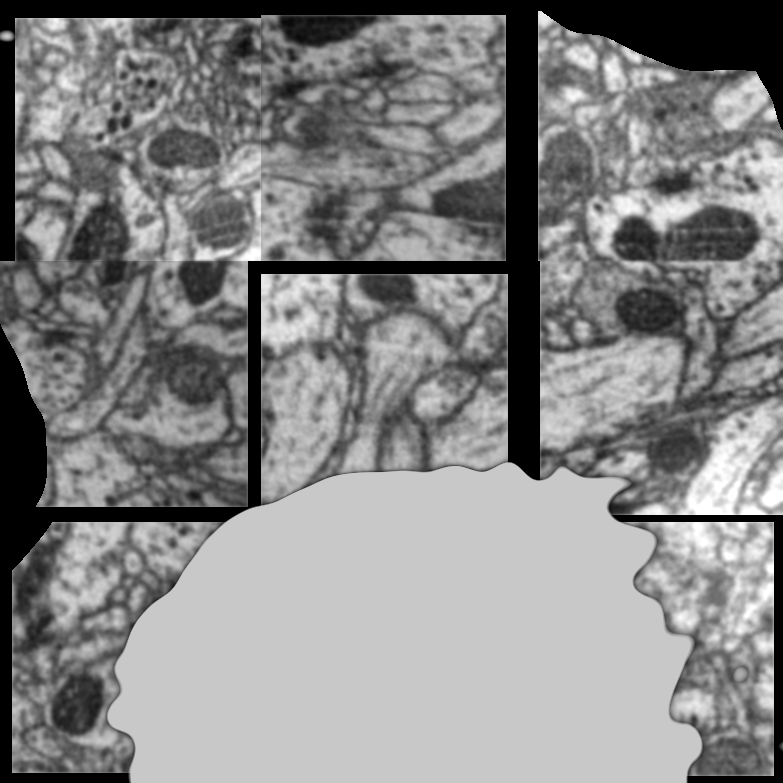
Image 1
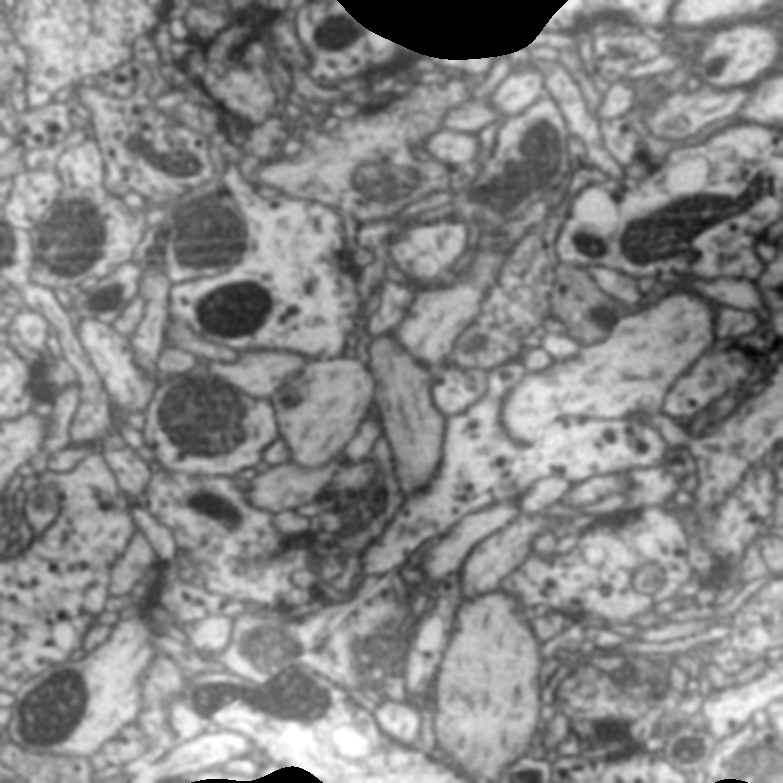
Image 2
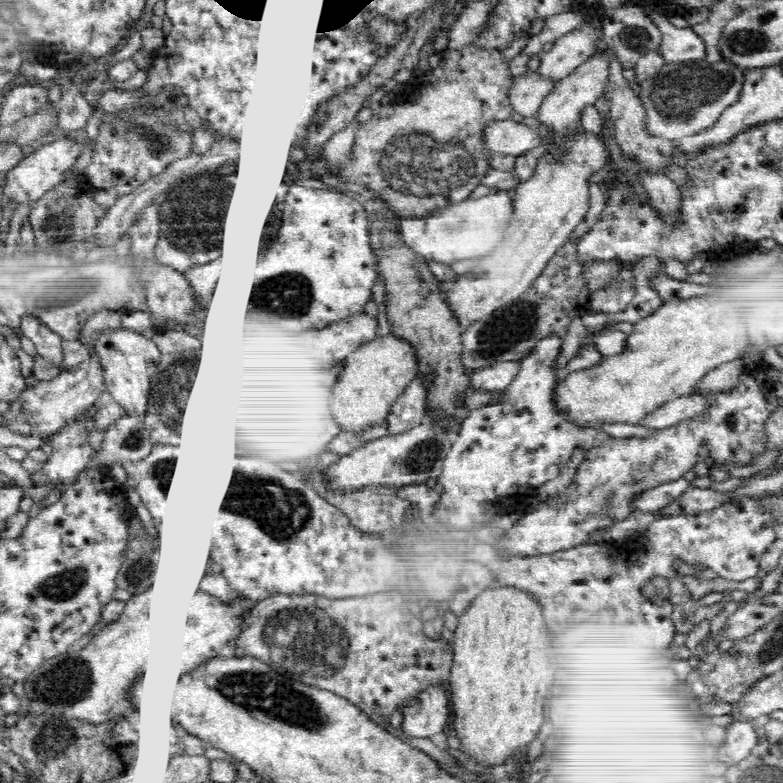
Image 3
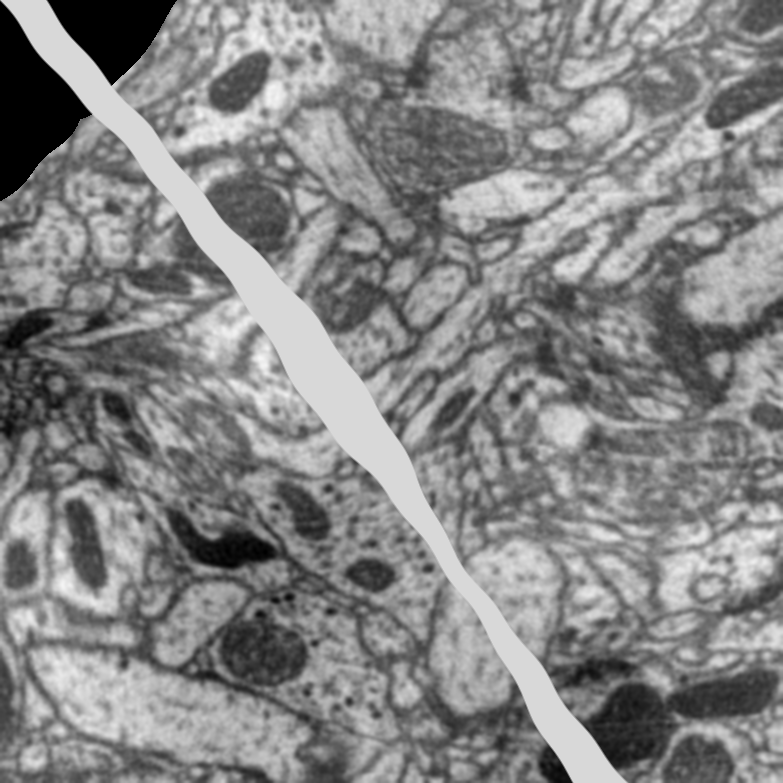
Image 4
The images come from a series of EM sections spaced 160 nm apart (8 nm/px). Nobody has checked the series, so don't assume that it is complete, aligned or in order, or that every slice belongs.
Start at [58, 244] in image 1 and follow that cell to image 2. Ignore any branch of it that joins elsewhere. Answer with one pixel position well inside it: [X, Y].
[34, 193]

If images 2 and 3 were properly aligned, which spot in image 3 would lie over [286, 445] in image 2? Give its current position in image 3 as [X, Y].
[329, 436]

